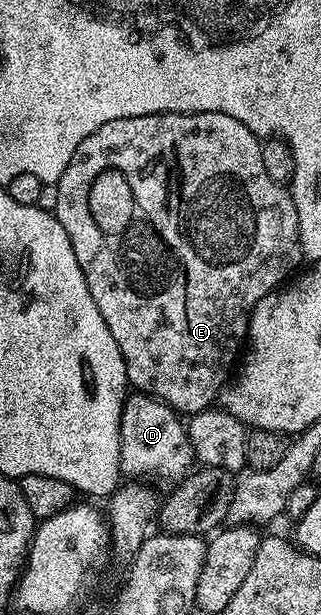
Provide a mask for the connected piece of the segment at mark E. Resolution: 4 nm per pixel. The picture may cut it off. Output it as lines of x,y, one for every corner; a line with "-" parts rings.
154,113
129,119
113,119
93,131
93,135
89,135
75,148
69,167
65,167
54,189
55,218
61,227
65,227
69,243
73,243
73,255
77,255
77,263
81,263
89,295
93,295
93,303
97,303
97,311
101,311
105,327
109,327
113,339
117,339
117,347
121,347
130,388
156,397
180,415
200,413
212,408
220,400
240,360
241,350
249,337
252,311
261,299
265,299
265,295
280,288
288,280
286,277
298,267
299,261
304,260
299,246
297,207
290,192
269,175
263,162
260,138
249,131
245,123
237,123
237,119
229,119
229,115
220,113

